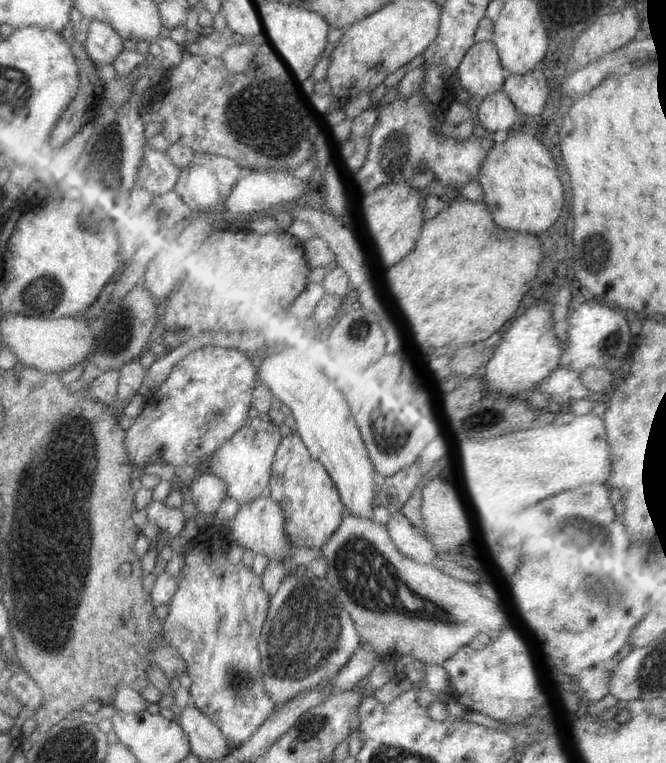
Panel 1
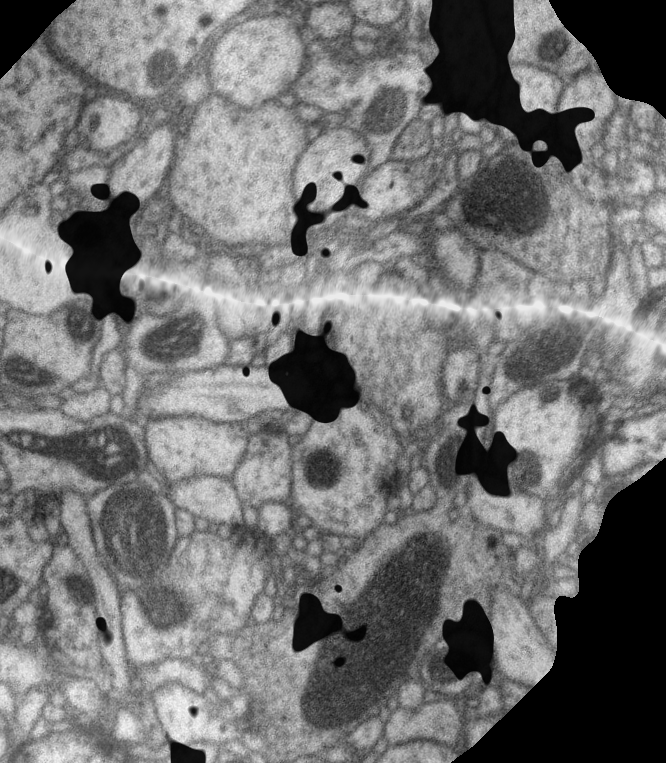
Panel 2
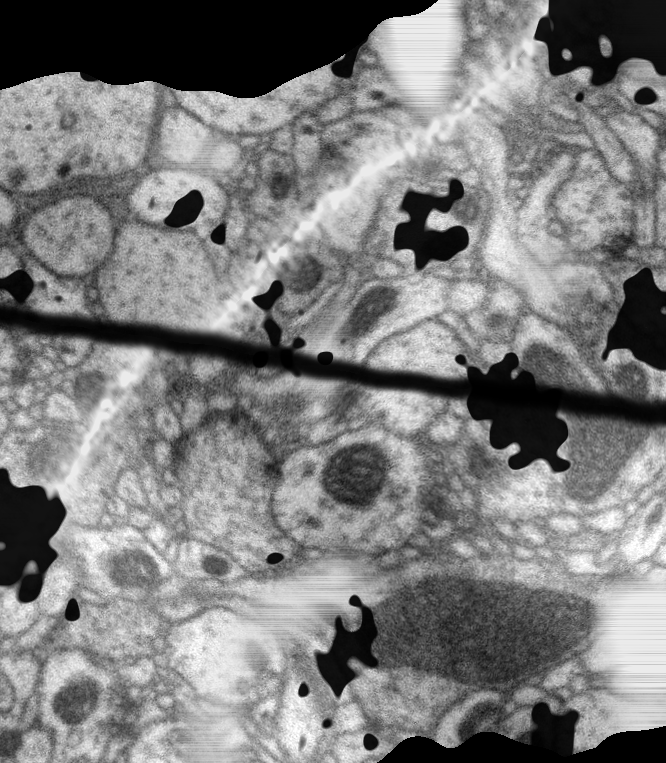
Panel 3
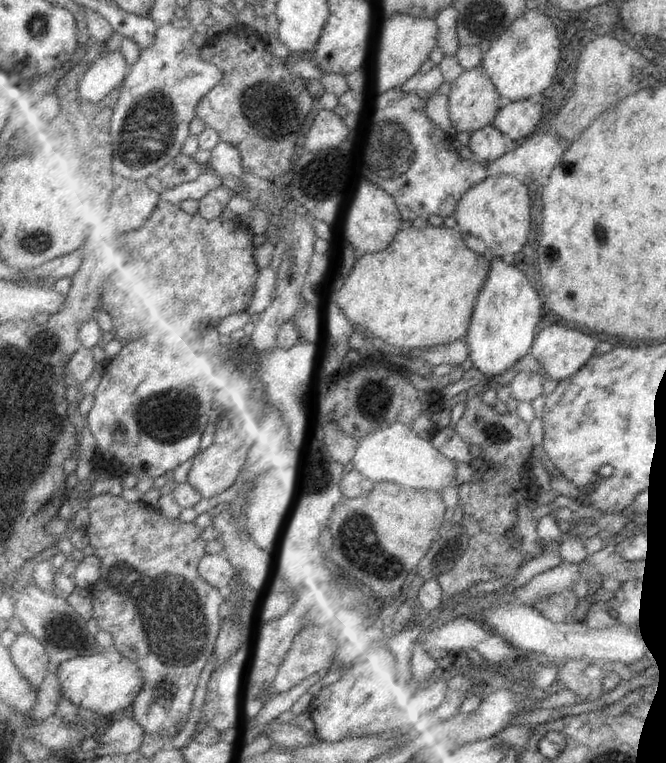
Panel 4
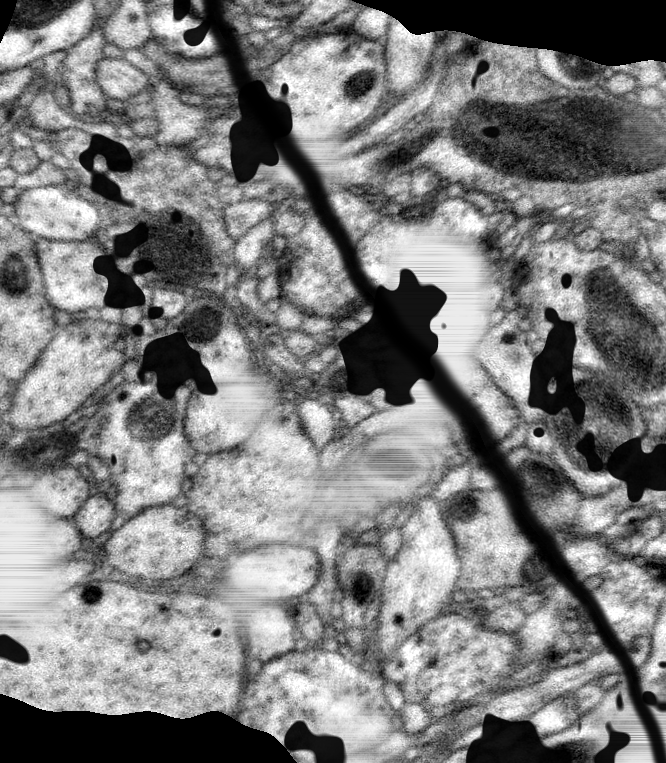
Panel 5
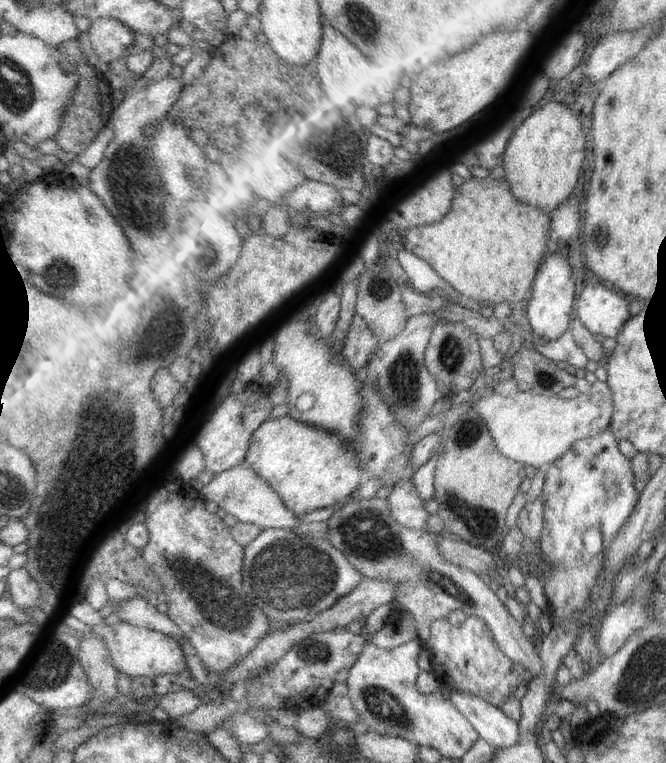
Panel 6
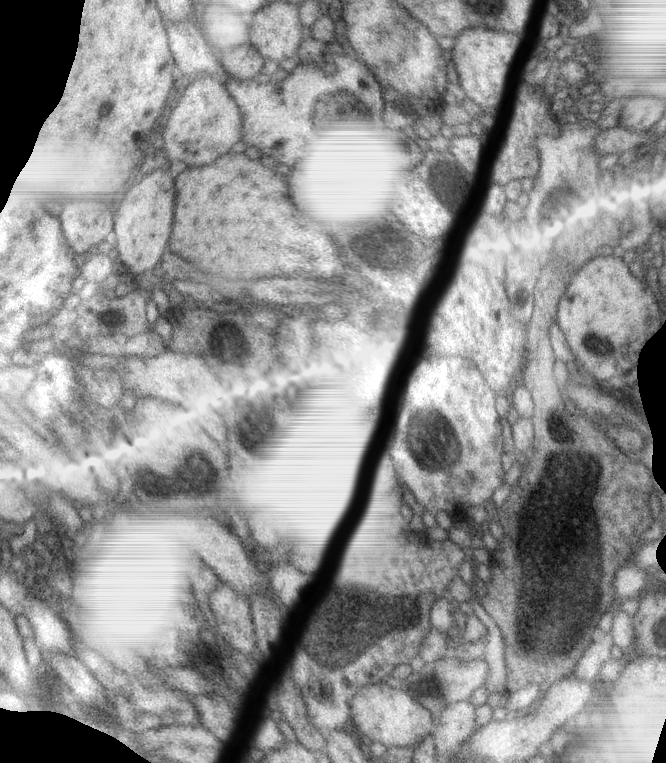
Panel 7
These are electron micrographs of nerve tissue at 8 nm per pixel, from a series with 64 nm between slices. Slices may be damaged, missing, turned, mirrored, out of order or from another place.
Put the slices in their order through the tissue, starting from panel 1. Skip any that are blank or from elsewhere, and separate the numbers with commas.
1, 2, 6, 5, 3, 7, 4

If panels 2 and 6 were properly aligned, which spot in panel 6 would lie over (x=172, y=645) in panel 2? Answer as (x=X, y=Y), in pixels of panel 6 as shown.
(x=192, y=620)

